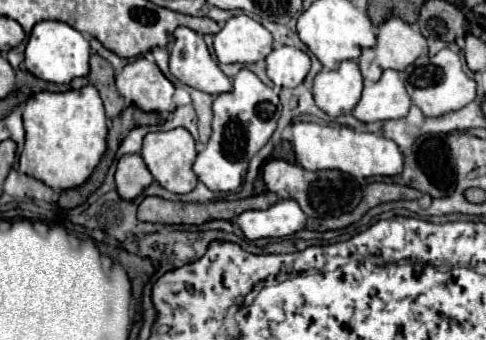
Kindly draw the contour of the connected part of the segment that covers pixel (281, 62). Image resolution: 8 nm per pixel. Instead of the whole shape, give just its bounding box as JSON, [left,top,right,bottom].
[265,46,311,88]

